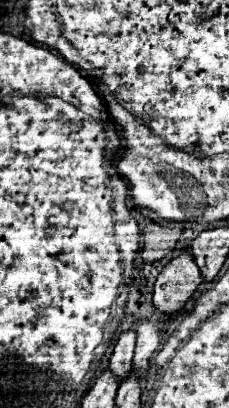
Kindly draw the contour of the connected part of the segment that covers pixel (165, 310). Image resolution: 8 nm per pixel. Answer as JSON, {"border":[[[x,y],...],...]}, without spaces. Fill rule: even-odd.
{"border":[[[188,252],[168,262],[154,284],[154,308],[160,316],[170,318],[184,310],[186,300],[202,284],[200,270]]]}

